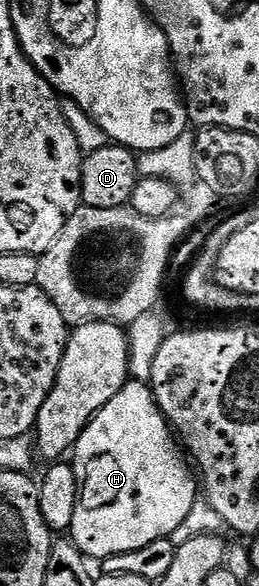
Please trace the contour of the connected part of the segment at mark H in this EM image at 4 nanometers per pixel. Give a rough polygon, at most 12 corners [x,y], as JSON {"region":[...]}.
{"region":[[148,382],[71,452],[77,550],[176,536],[199,483]]}

